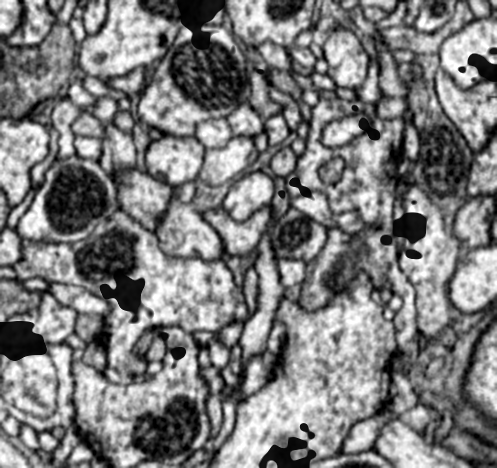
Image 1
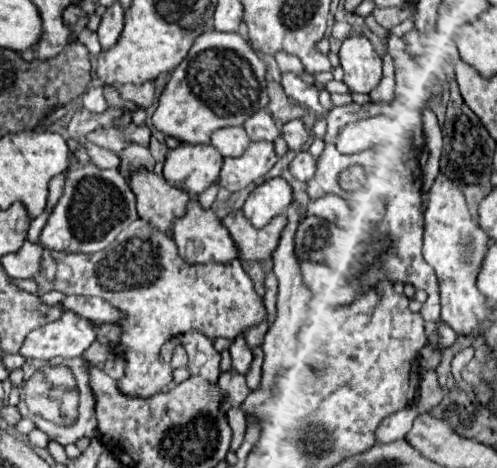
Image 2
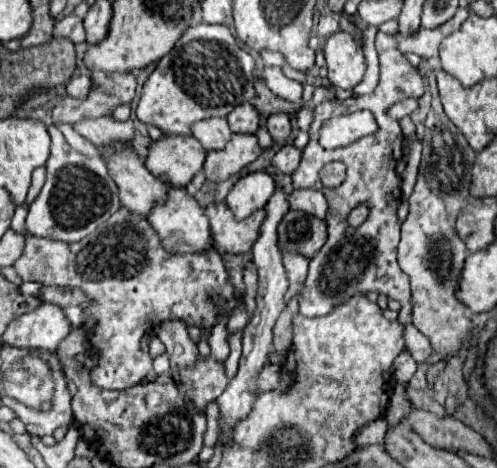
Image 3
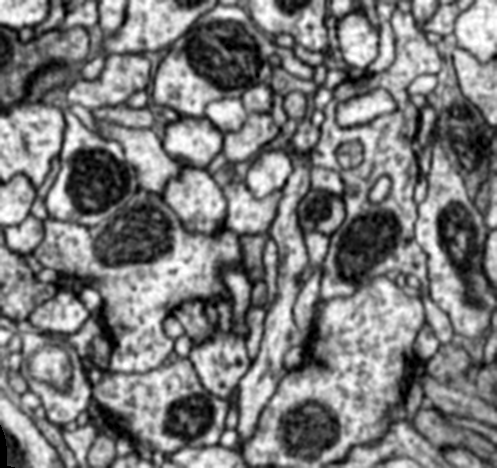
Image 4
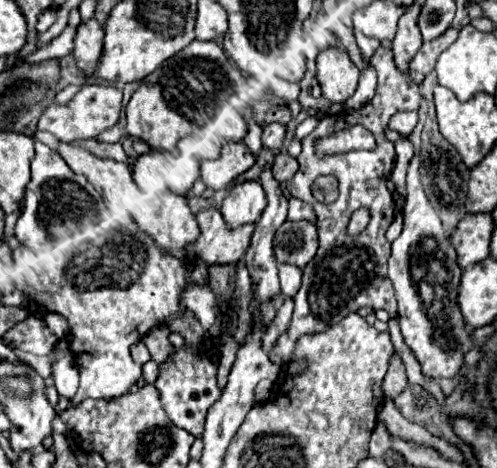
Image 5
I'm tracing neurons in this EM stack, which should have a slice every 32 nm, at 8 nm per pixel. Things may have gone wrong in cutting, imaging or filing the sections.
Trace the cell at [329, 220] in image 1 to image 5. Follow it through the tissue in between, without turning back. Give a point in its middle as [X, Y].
[299, 210]

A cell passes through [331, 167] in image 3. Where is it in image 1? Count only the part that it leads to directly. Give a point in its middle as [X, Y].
[331, 174]

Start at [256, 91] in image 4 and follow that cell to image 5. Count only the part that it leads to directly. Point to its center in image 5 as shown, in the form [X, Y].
[234, 128]

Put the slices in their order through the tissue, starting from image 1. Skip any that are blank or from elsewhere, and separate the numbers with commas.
1, 2, 3, 4, 5

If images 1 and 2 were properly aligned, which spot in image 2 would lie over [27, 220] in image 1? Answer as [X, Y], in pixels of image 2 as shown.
[46, 232]

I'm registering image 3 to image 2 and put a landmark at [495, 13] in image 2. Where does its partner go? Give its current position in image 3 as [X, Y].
[477, 23]

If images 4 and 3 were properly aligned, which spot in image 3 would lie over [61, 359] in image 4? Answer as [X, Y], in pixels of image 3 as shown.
[40, 374]

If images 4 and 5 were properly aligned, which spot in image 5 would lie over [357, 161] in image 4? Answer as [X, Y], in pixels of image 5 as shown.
[332, 195]

